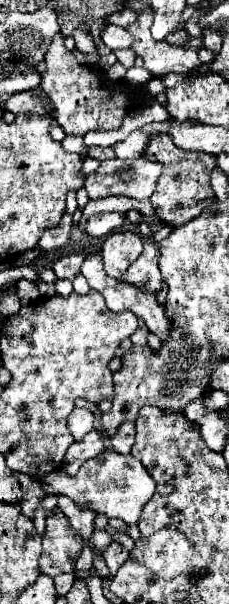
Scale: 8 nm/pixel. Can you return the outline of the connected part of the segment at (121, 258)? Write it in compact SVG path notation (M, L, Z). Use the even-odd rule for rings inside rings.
M134 232L110 234L102 244L102 262L108 276L118 278L128 270L128 266L140 256L142 238Z

